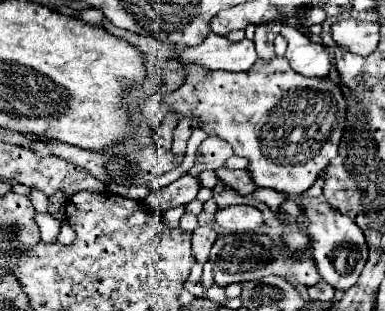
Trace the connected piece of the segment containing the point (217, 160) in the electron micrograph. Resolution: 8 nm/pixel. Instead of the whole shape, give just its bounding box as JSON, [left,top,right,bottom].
[189,137,233,177]

